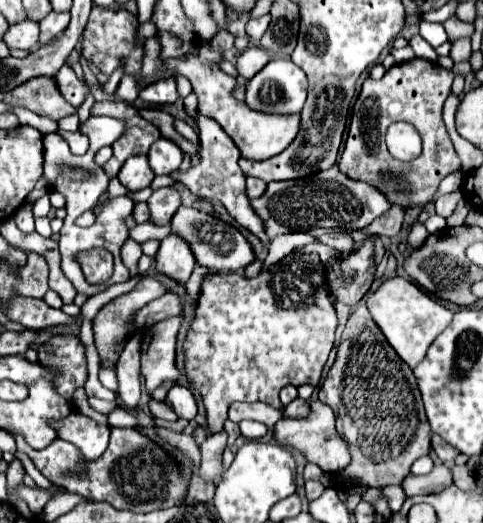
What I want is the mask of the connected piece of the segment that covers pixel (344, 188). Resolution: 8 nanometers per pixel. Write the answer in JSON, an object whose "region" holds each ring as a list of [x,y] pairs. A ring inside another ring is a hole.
{"region":[[[338,163],[326,171],[316,171],[302,179],[268,183],[266,191],[258,199],[250,199],[250,205],[254,213],[262,217],[270,239],[284,233],[310,231],[318,227],[344,227],[348,231],[362,229],[392,207],[390,201],[380,191],[376,191],[374,185],[352,181],[340,173]]]}

